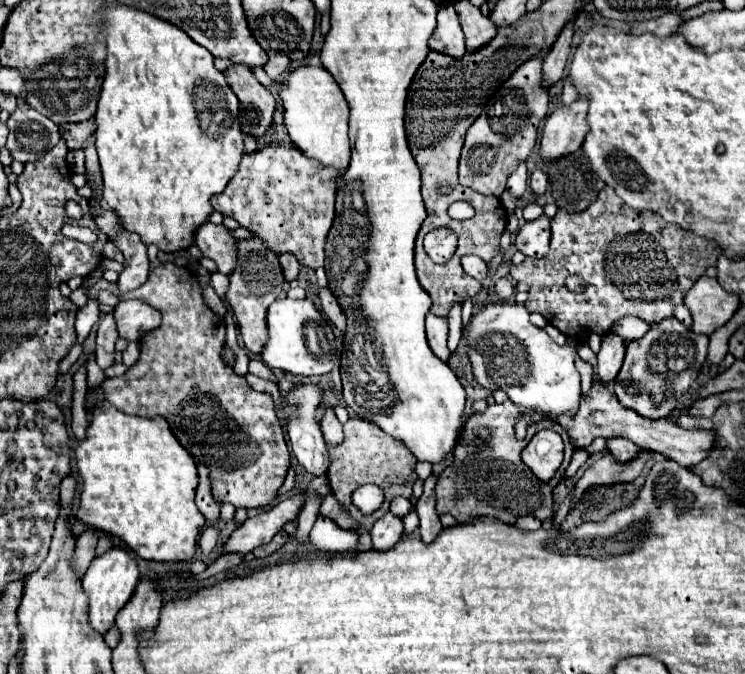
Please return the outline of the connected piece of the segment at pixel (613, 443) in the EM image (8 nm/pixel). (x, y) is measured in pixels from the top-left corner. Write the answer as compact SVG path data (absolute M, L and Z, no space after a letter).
M608 438L608 440L606 440L606 446L608 446L608 452L618 458L618 462L630 460L630 458L636 456L638 450L640 450L640 448L638 448L634 442L630 442L628 438Z

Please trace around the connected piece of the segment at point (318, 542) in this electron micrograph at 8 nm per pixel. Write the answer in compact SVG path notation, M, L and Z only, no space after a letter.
M318 516L310 532L310 542L328 554L350 554L356 550L358 536L352 530L338 528L330 518Z

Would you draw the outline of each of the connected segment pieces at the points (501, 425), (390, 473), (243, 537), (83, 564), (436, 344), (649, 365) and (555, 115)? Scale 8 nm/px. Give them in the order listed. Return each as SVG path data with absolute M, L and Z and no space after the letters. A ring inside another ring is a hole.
M506 400L504 404L492 404L484 412L470 414L464 422L462 434L458 438L458 444L470 444L478 438L478 416L488 416L484 420L482 428L482 446L474 450L474 456L468 456L462 466L454 468L450 464L438 478L436 486L436 510L438 514L450 512L460 524L470 522L478 516L490 516L498 518L506 524L514 524L520 516L534 516L538 520L552 518L552 490L556 484L538 482L538 478L524 466L520 452L524 450L526 442L516 440L514 436L514 424L520 418L520 410L514 402ZM478 476L482 482L478 482Z
M350 418L344 424L344 442L336 448L328 448L330 450L330 468L328 468L328 482L330 482L330 490L332 494L348 508L348 512L360 522L360 528L356 530L358 534L368 532L372 528L372 524L384 514L388 512L390 500L394 496L412 496L412 482L418 478L414 472L416 466L416 458L412 452L408 452L406 444L390 434L386 434L382 428L378 428L376 424L364 420L364 418ZM374 482L376 486L382 488L384 492L384 504L372 512L372 514L360 514L358 516L358 508L352 506L352 492L356 488L360 488L362 484Z
M294 496L254 518L248 518L244 524L240 524L232 532L228 542L222 546L220 554L248 554L254 548L268 544L272 540L272 536L286 522L294 520L294 516L300 512L304 502L306 502L306 496Z
M88 528L78 536L76 556L74 556L74 568L78 570L78 574L84 574L88 570L90 562L94 560L96 544L98 544L98 534L94 528Z
M428 314L426 316L426 334L428 334L428 344L430 344L432 352L442 362L448 362L448 358L452 354L448 350L448 346L446 346L446 340L448 340L448 322L444 318Z
M664 318L658 328L650 328L644 338L628 344L622 370L614 380L614 394L622 406L632 408L644 418L672 418L672 410L680 406L682 396L698 378L698 370L706 360L708 336L692 334L676 318Z
M578 98L570 106L556 108L544 126L542 142L540 142L540 154L546 160L560 158L560 154L570 154L572 150L578 150L590 130L586 122L588 114L588 100Z

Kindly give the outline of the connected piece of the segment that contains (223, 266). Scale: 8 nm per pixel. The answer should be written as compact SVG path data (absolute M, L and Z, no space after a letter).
M206 222L196 232L196 246L206 258L212 258L218 266L218 272L232 274L236 268L236 250L238 240L230 234L228 228Z

